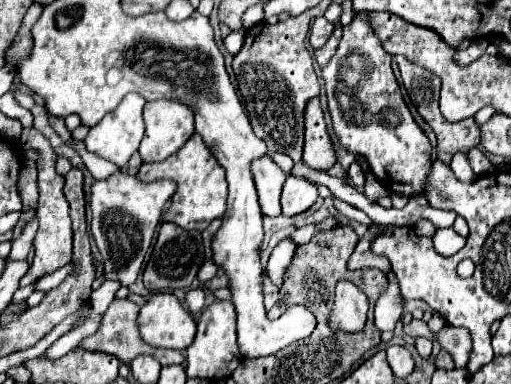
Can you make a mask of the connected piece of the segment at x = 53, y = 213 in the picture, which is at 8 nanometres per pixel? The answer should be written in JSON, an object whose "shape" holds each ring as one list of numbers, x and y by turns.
{"shape":[[40,170,38,172,38,186,40,186,40,200,38,200,38,220,40,228,34,238,34,248,36,256,32,260,32,266,28,274,21,280,27,280,24,284,32,284,34,280,56,272,58,268,66,266,72,258,72,222,70,222,70,212,68,212,68,202,64,198,62,186,64,186,64,176,60,176,56,170]]}

